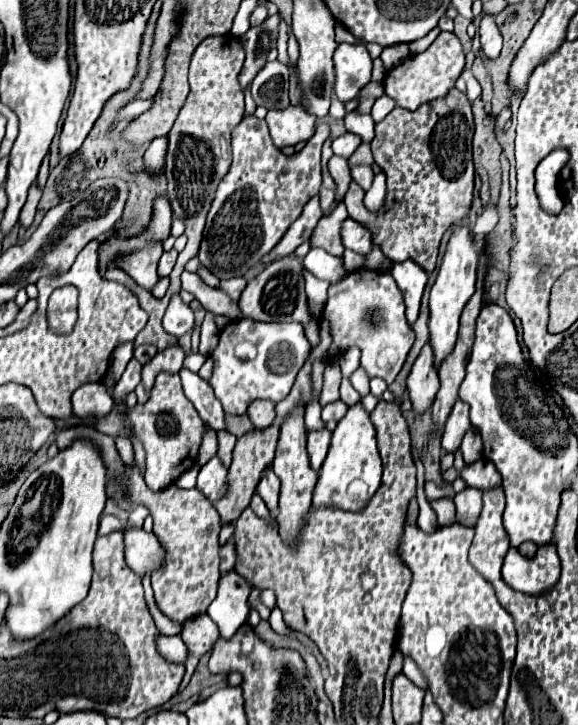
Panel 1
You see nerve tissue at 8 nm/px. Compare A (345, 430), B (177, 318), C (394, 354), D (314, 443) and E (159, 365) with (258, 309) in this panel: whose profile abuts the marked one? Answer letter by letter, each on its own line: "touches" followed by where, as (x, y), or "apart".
A: apart
B: apart
C: touches (319, 334)
D: apart
E: apart

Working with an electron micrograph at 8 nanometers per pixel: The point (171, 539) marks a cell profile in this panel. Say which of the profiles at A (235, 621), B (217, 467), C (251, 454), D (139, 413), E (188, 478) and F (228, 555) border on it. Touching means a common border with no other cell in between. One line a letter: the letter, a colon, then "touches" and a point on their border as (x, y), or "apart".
A: touches (215, 596)
B: touches (204, 495)
C: touches (218, 513)
D: touches (153, 490)
E: touches (183, 488)
F: touches (219, 562)

